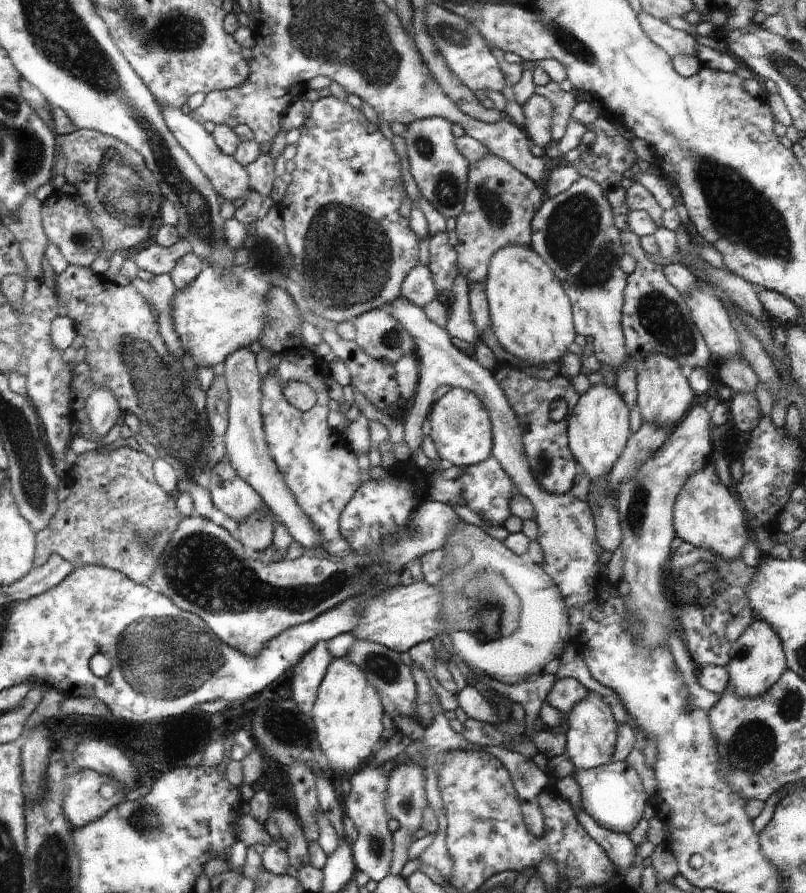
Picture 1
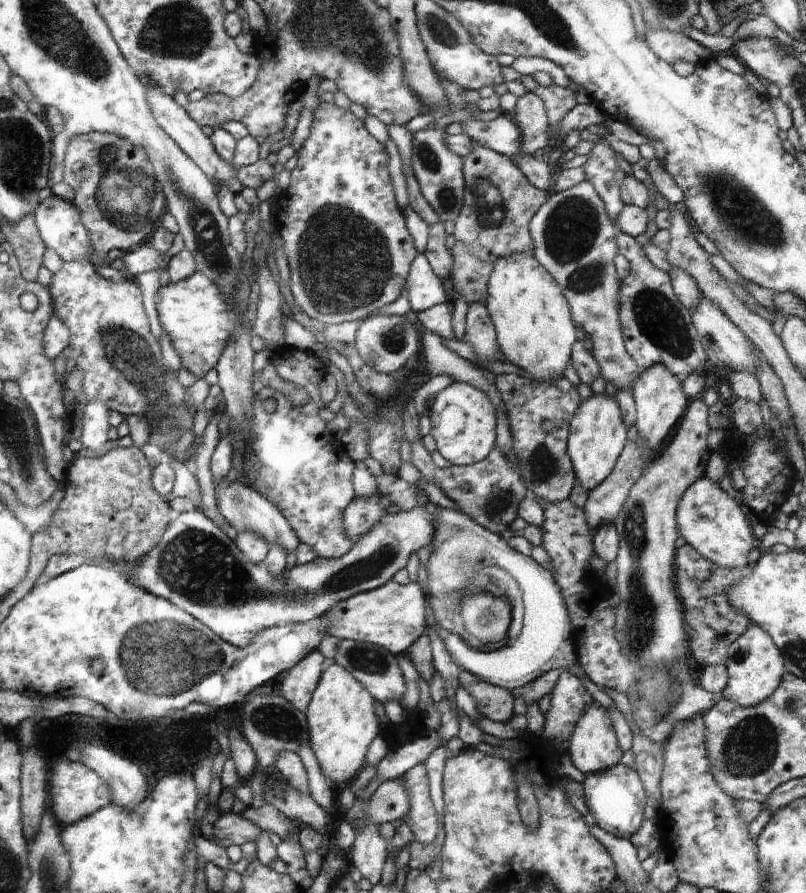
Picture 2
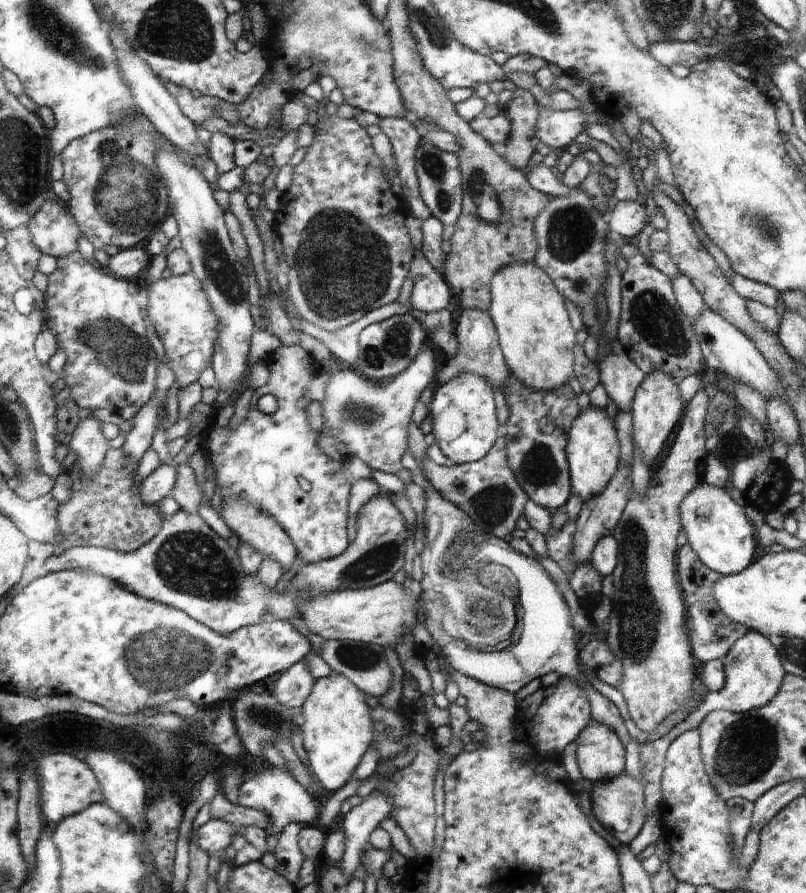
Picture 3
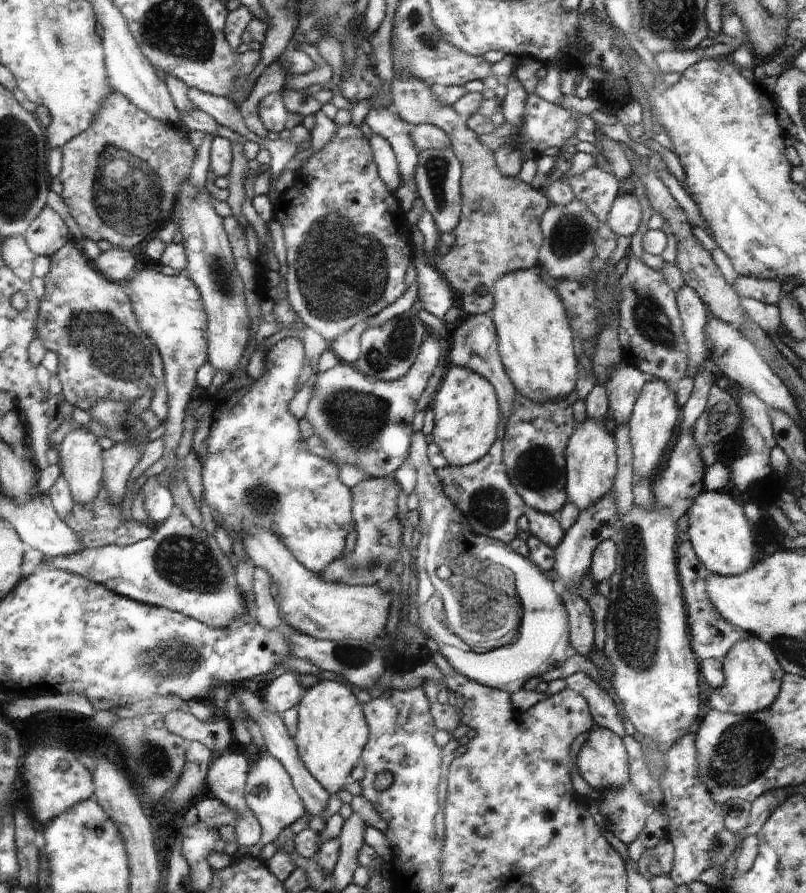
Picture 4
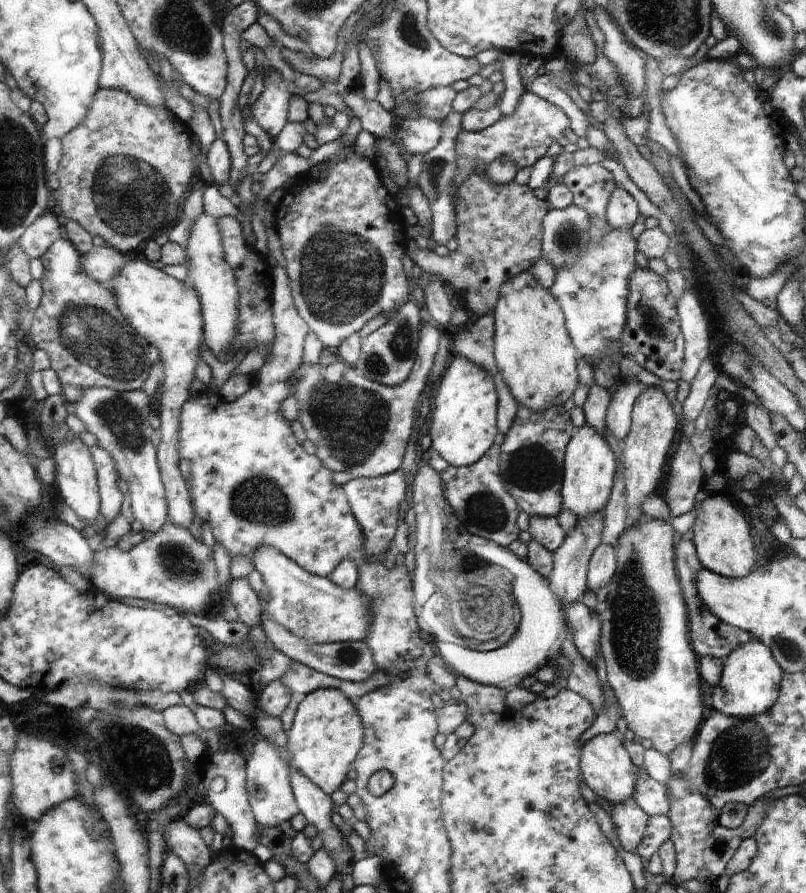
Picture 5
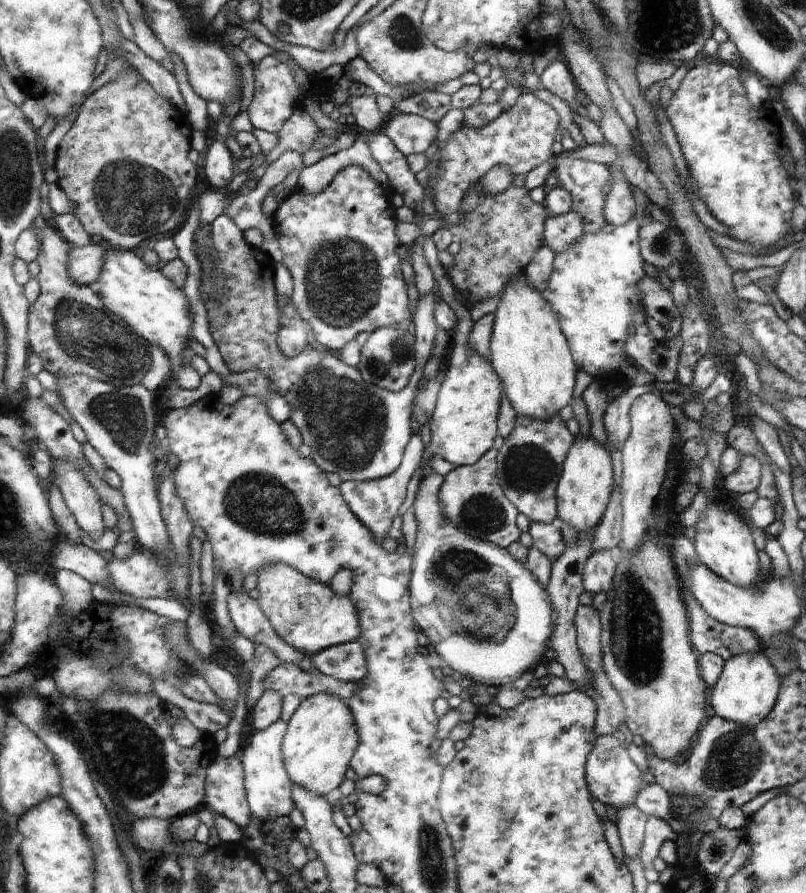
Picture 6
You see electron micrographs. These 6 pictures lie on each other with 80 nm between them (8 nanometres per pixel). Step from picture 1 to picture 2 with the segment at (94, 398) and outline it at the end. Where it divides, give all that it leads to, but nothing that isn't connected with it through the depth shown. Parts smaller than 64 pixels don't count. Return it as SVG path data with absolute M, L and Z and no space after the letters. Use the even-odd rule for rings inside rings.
M88 402L84 408L84 418L82 418L82 434L78 440L82 443L82 448L99 452L104 449L109 441L107 433L111 425L108 422L110 408L104 402Z

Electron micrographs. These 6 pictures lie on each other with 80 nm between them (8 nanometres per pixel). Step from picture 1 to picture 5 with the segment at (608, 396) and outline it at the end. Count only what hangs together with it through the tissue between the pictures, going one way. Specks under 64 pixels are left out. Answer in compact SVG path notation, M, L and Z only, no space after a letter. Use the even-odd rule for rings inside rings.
M588 425L579 428L577 434L569 441L568 450L565 452L565 475L560 488L563 508L572 512L577 522L598 516L598 512L604 511L609 502L614 472L616 458L604 436Z

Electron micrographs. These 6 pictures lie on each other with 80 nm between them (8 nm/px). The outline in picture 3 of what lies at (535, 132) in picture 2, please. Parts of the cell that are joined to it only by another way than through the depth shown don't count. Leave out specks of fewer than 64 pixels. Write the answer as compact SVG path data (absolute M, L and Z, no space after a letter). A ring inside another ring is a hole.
M517 88L512 90L512 100L508 105L504 106L503 112L509 118L510 122L510 138L506 144L494 144L493 148L498 153L498 156L502 156L510 166L523 170L530 160L530 156L540 149L540 143L538 138L534 136L536 132L536 120L538 120L538 106L537 101L532 97L530 92L527 92L524 88Z

